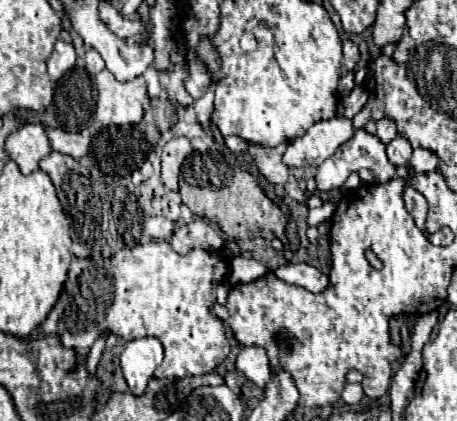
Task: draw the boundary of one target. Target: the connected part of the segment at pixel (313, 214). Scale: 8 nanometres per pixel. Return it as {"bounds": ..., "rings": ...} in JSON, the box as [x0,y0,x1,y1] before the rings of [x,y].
{"bounds":[306,202,334,226],"rings":[[[326,202],[322,208],[310,208],[306,224],[308,226],[320,226],[322,220],[326,220],[326,218],[332,216],[332,212],[334,212],[334,204],[332,202]]]}

